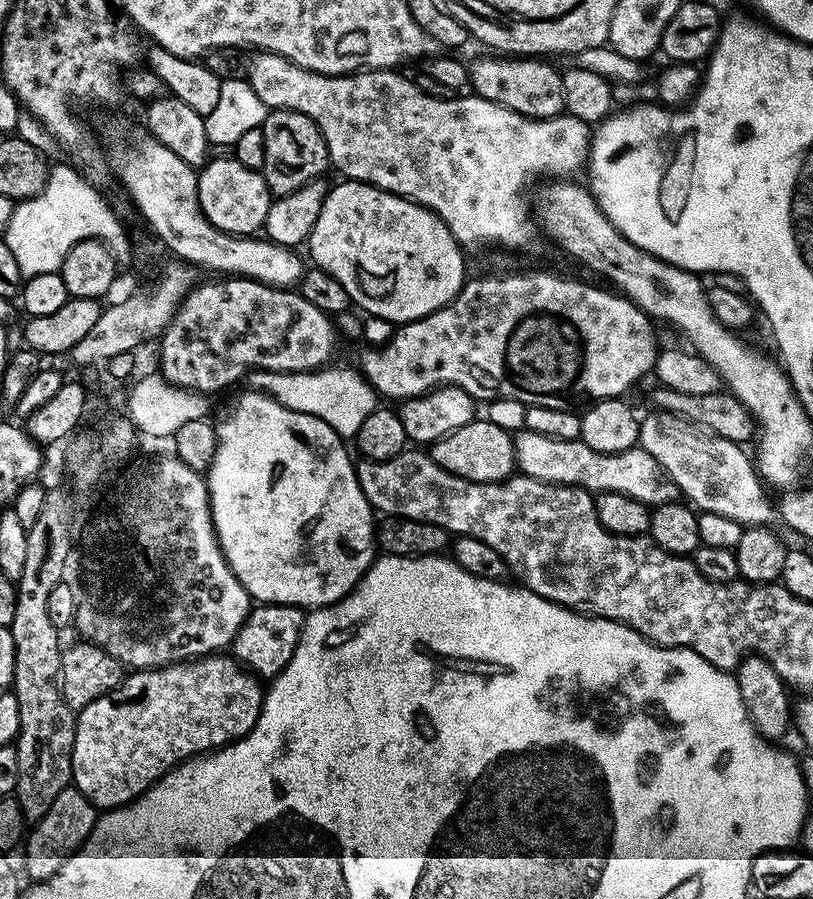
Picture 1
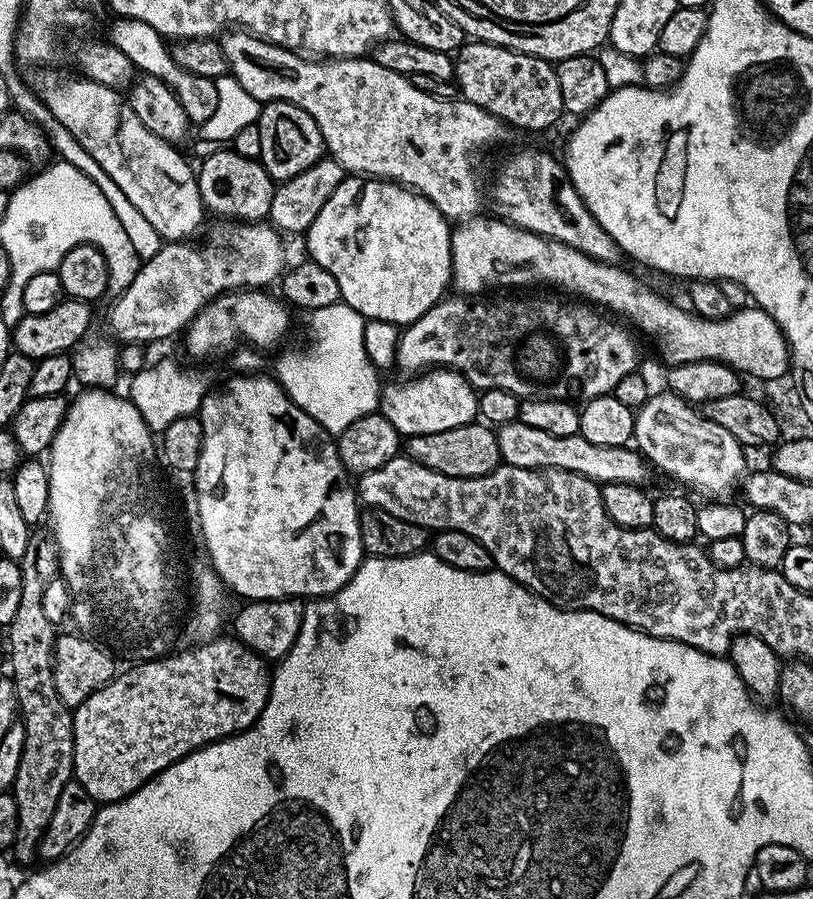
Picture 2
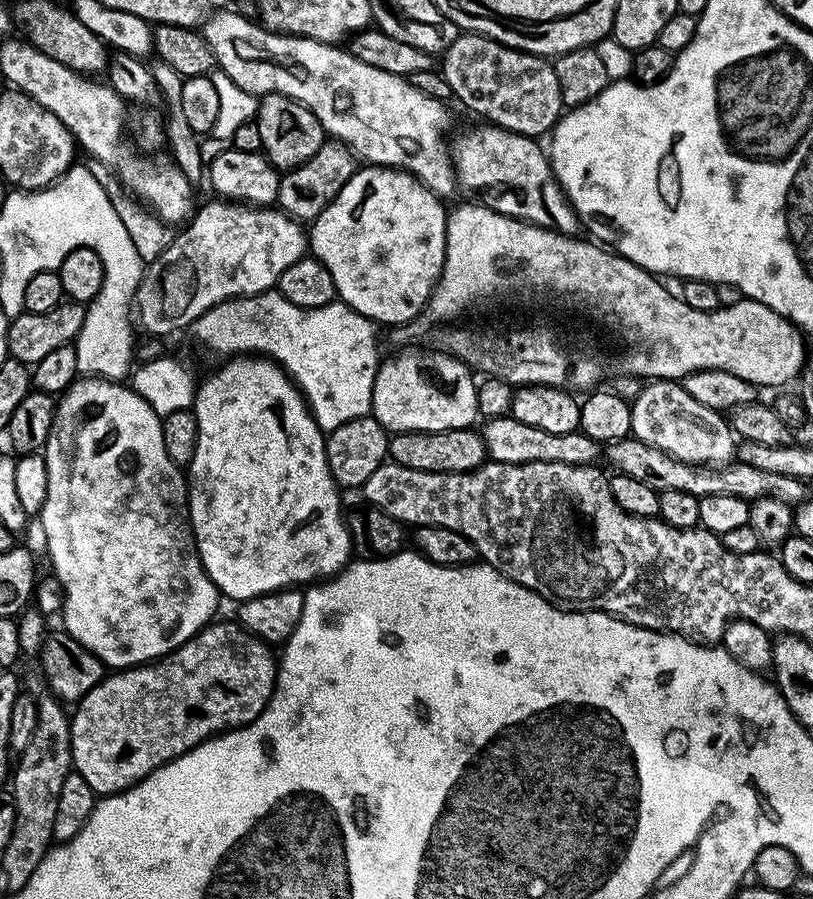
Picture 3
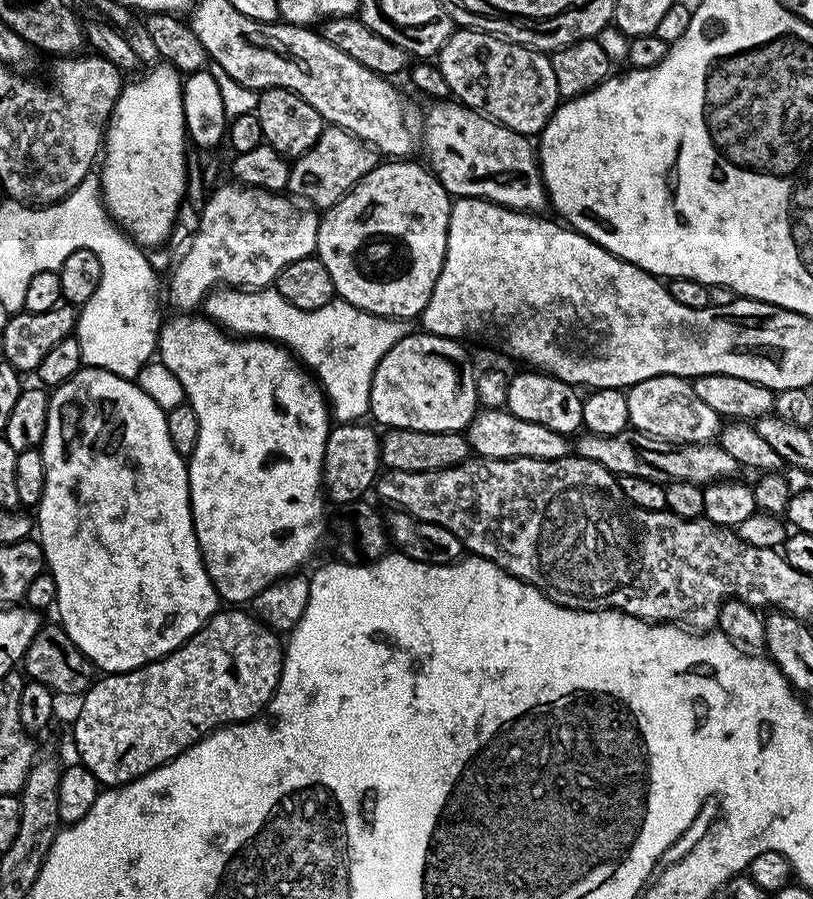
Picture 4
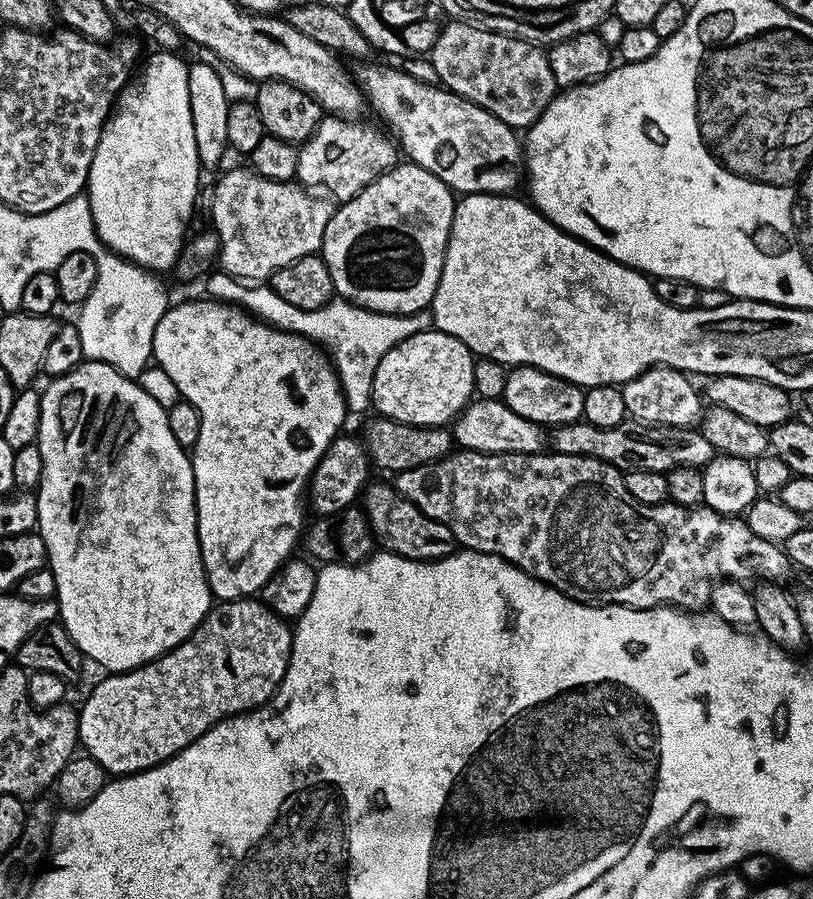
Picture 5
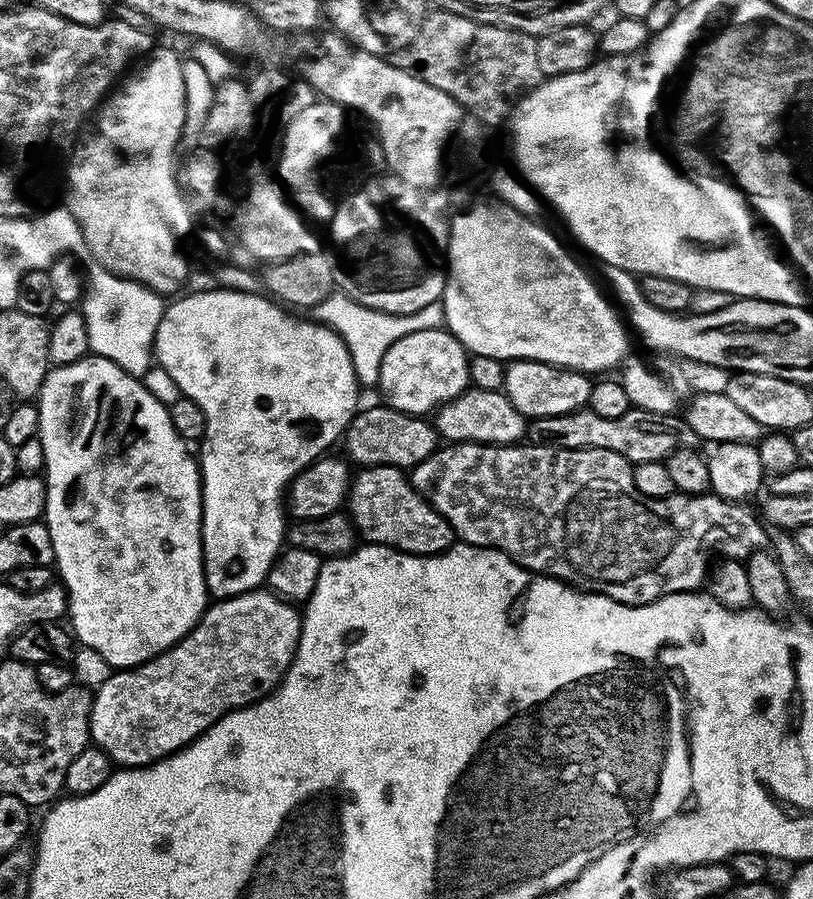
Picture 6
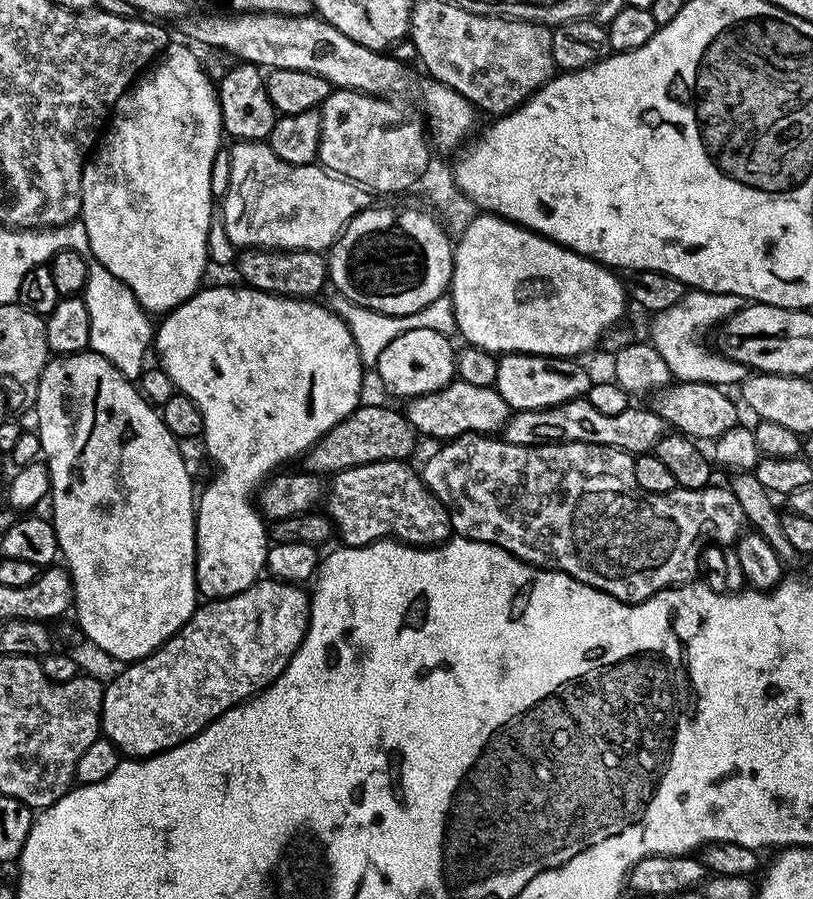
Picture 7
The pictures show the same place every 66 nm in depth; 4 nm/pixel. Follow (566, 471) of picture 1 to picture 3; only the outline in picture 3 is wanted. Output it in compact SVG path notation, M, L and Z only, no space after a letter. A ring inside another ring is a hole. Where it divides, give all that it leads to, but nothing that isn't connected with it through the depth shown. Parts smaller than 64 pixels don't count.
M511 414L494 418L483 426L485 428L482 428L482 435L489 457L503 464L525 464L526 462L592 464L602 456L601 445L579 430L566 434L550 434L546 430L538 430L538 426L526 426L526 422L518 422Z

